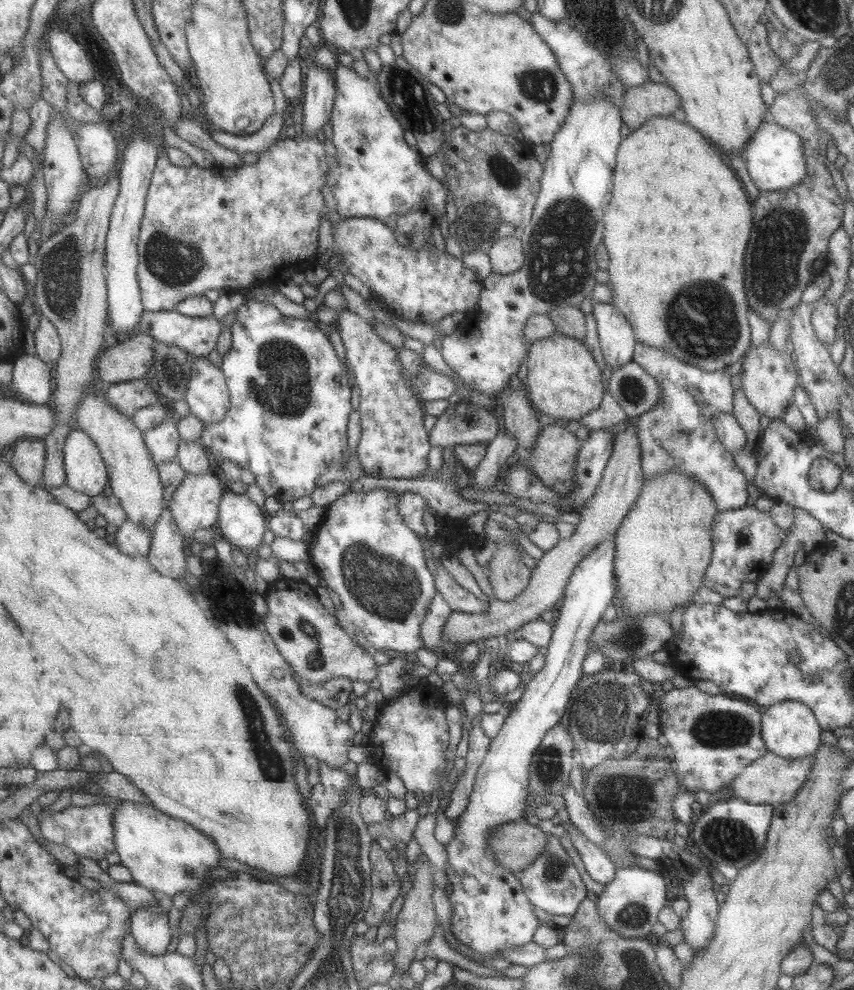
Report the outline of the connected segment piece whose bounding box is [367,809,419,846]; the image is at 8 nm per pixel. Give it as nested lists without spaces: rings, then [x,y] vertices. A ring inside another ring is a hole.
[[[407,810],[401,817],[383,820],[383,823],[367,826],[367,832],[373,841],[383,837],[393,845],[395,841],[399,841],[406,846],[407,842],[413,838],[413,830],[415,830],[418,820],[417,810]]]

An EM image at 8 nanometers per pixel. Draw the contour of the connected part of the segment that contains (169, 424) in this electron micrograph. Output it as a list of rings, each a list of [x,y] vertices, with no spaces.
[[[172,417],[143,432],[142,438],[156,468],[177,458],[180,438]]]

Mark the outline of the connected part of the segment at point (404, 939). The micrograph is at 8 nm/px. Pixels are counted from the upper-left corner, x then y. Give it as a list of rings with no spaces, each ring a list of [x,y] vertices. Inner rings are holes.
[[[419,856],[419,862],[415,867],[415,878],[412,881],[411,889],[404,896],[402,900],[402,907],[396,914],[394,928],[395,928],[395,944],[397,945],[397,952],[393,954],[392,963],[394,971],[407,972],[409,964],[414,960],[413,953],[417,946],[425,943],[425,940],[429,940],[435,930],[435,922],[438,918],[436,917],[433,901],[431,900],[432,889],[435,888],[433,885],[432,870],[427,862],[426,856]]]

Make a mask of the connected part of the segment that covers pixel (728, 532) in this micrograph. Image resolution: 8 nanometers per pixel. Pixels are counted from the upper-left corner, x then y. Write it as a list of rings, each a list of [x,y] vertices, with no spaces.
[[[753,505],[718,512],[712,520],[710,532],[711,558],[702,578],[702,587],[715,591],[720,598],[739,595],[739,587],[743,582],[755,583],[765,572],[771,564],[774,548],[777,548],[777,545],[780,545],[785,537],[786,531],[777,528],[767,512],[760,512]]]

